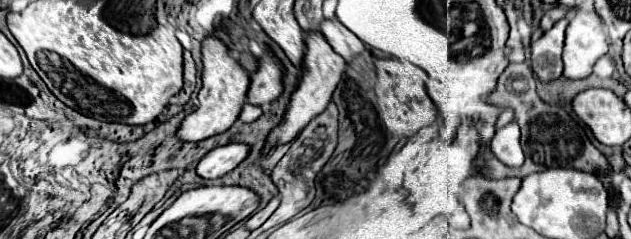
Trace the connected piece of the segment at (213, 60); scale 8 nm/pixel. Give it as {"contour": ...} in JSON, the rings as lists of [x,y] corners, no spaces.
{"contour":[[[215,34],[203,38],[201,54],[203,54],[203,74],[201,74],[203,86],[199,90],[199,106],[195,112],[185,116],[177,132],[179,138],[187,142],[197,142],[231,128],[231,124],[239,118],[239,112],[247,100],[247,90],[251,84],[251,78],[245,72],[245,68],[231,56],[229,46]]]}

